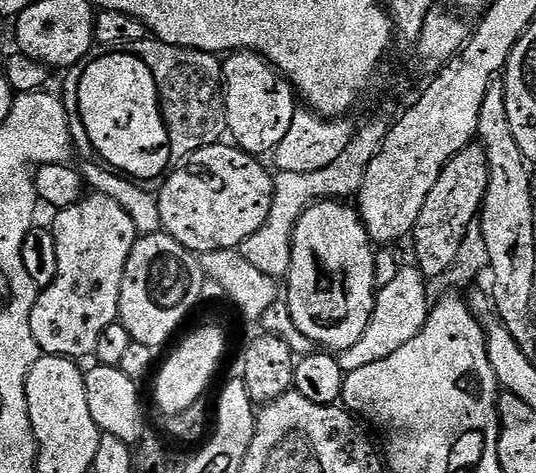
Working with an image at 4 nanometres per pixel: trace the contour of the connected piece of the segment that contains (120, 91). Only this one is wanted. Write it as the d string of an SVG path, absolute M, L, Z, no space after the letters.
M110 50L102 55L106 56L95 55L81 69L82 77L78 80L78 116L82 119L82 128L86 131L91 146L98 151L97 159L103 165L138 182L157 181L171 167L172 157L168 130L162 117L162 103L158 101L156 78L152 78L152 70L144 66L139 56L132 56L129 51Z

